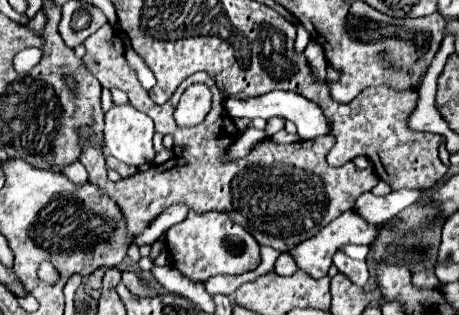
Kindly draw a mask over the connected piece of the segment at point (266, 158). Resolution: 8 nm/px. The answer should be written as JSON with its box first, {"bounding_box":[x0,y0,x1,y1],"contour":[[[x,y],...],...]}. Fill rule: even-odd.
{"bounding_box":[80,24,379,252],"contour":[[[104,24],[104,28],[100,28],[98,32],[94,32],[86,42],[86,56],[82,58],[86,68],[98,78],[98,82],[104,86],[104,88],[110,88],[110,86],[118,86],[120,90],[124,90],[130,98],[130,104],[148,114],[156,126],[156,132],[160,134],[172,134],[174,138],[174,146],[180,146],[182,148],[182,154],[176,156],[176,158],[170,158],[168,162],[160,164],[160,166],[152,166],[144,172],[138,172],[130,178],[122,178],[120,182],[110,182],[108,176],[106,176],[106,162],[103,152],[103,147],[98,148],[96,142],[89,144],[90,137],[94,134],[89,128],[82,128],[80,131],[81,139],[84,139],[84,150],[80,154],[80,162],[86,166],[90,178],[88,182],[92,184],[98,184],[110,198],[116,200],[116,204],[122,208],[124,212],[124,218],[128,222],[128,230],[138,236],[146,224],[150,224],[158,214],[162,214],[166,208],[170,208],[172,204],[176,202],[186,202],[192,210],[196,212],[210,212],[210,210],[218,210],[218,212],[228,212],[228,216],[240,224],[242,228],[246,228],[258,244],[262,246],[270,246],[270,248],[276,248],[280,252],[286,252],[288,248],[292,248],[292,244],[300,244],[308,238],[312,238],[316,232],[320,232],[328,222],[332,222],[334,218],[338,218],[342,212],[353,209],[354,204],[360,194],[372,190],[379,181],[379,177],[374,168],[369,166],[364,170],[358,170],[354,166],[354,162],[346,162],[344,166],[338,166],[338,168],[332,168],[328,166],[326,162],[326,154],[332,150],[332,146],[336,144],[334,136],[320,136],[316,140],[306,140],[306,142],[296,142],[296,144],[276,144],[272,140],[262,140],[258,142],[250,154],[246,158],[238,158],[238,160],[224,160],[222,158],[222,152],[218,152],[216,148],[216,142],[220,142],[220,138],[216,138],[218,134],[228,134],[226,142],[228,140],[234,140],[232,134],[238,134],[238,128],[234,124],[234,120],[228,116],[226,108],[224,108],[224,94],[218,90],[216,82],[206,74],[206,72],[196,72],[192,76],[188,76],[180,86],[178,90],[174,92],[172,100],[168,100],[168,104],[164,106],[156,106],[150,98],[148,98],[148,92],[142,88],[142,84],[138,82],[136,78],[136,72],[128,66],[126,62],[126,56],[124,56],[124,44],[122,44],[122,36],[120,32],[116,32],[110,24]],[[194,82],[204,82],[210,90],[212,90],[212,110],[210,114],[206,116],[206,120],[194,128],[180,128],[176,122],[174,122],[174,110],[178,106],[178,100],[180,100],[180,94]]]}

